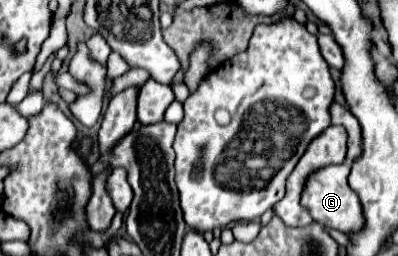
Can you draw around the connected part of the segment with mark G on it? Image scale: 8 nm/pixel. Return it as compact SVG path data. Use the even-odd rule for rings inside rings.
M340 164L340 166L328 166L316 174L312 174L312 178L308 178L306 190L302 194L302 206L308 206L312 218L326 226L326 228L334 228L340 230L344 234L350 232L360 232L364 228L364 214L362 214L362 204L358 200L358 196L350 190L348 186L348 174L350 174L350 166L348 164Z

